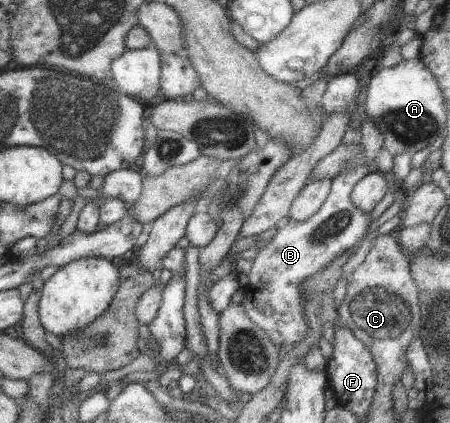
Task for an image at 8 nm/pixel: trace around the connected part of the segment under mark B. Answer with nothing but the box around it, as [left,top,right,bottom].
[239,163,371,348]

